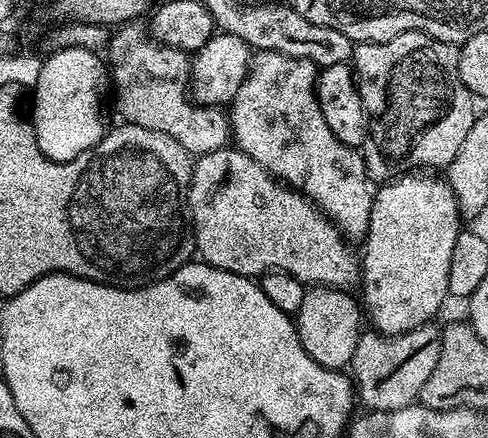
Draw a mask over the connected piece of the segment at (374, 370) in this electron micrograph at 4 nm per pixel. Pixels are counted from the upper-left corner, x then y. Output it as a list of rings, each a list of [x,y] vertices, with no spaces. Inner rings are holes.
[[[436,322],[396,335],[375,330],[361,331],[350,365],[351,375],[358,385],[359,403],[361,400],[365,409],[374,412],[393,412],[413,403],[423,393],[430,374],[434,374],[434,366],[438,366],[441,331],[441,325],[436,325]]]

